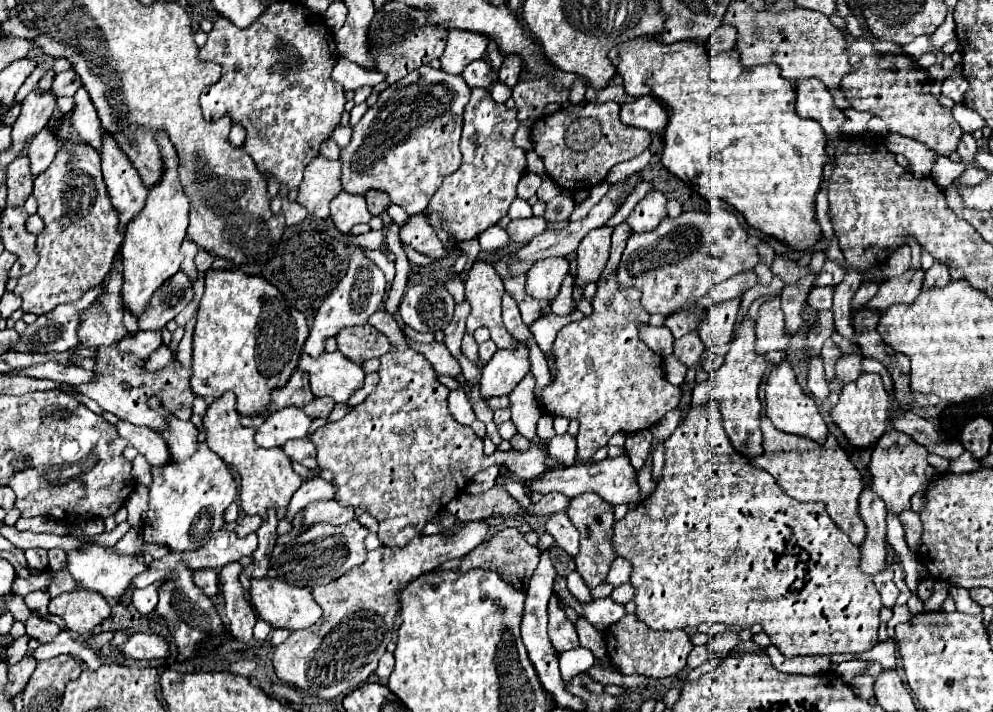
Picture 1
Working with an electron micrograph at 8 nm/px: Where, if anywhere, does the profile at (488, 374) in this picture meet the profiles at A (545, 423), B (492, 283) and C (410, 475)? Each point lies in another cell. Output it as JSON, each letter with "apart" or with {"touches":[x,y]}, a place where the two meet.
{"A":"apart","B":{"touches":[507,348]},"C":"apart"}

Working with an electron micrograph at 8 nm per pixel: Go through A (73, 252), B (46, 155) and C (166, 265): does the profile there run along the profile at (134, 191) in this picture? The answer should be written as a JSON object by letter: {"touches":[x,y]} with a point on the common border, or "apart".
{"A":{"touches":[109,194]},"B":"apart","C":{"touches":[139,210]}}

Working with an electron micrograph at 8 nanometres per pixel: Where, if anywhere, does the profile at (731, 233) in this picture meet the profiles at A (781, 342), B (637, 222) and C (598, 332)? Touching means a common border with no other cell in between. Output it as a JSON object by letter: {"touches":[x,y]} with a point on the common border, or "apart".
{"A":"apart","B":{"touches":[652,229]},"C":{"touches":[632,287]}}

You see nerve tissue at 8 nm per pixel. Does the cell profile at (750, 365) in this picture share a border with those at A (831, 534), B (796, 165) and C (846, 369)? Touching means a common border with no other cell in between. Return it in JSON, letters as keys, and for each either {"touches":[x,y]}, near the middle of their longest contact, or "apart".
{"A":{"touches":[725,430]},"B":"apart","C":"apart"}

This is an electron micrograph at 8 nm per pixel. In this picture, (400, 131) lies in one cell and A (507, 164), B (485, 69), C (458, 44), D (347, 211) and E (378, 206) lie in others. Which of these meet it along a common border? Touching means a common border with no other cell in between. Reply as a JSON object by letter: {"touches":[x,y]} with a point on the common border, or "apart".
{"A":{"touches":[458,148]},"B":{"touches":[465,81]},"C":{"touches":[450,73]},"D":{"touches":[352,193]},"E":{"touches":[380,190]}}

